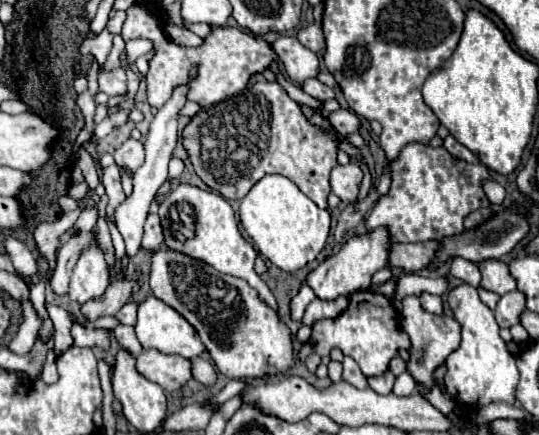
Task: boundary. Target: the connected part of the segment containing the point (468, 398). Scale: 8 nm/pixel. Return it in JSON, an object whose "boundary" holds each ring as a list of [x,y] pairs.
{"boundary":[[[463,284],[449,292],[449,304],[455,320],[463,326],[461,346],[447,358],[445,390],[469,408],[483,408],[491,402],[515,402],[515,386],[519,382],[519,370],[515,358],[507,352],[503,338],[499,336],[499,326],[495,322],[493,310],[489,310],[477,294],[477,288]]]}

